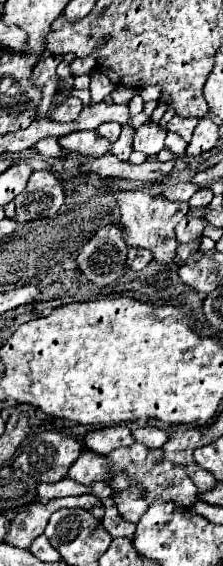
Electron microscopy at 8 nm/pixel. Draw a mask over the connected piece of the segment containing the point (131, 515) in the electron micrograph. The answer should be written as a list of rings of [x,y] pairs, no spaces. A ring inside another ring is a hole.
[[[131,488],[127,492],[113,492],[113,500],[119,508],[119,514],[133,524],[137,524],[139,518],[149,508],[149,504],[143,502],[143,488]]]

